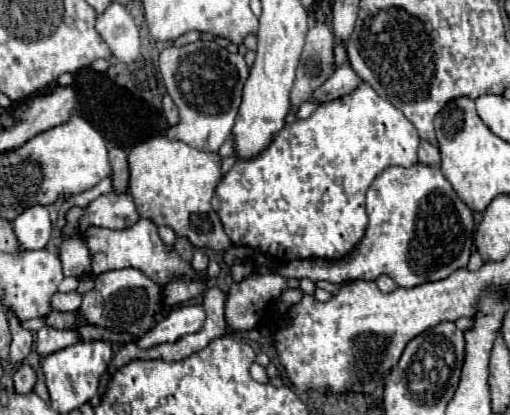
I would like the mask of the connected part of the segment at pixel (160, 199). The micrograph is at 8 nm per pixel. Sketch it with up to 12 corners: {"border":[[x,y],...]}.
{"border":[[156,136],[128,152],[140,218],[232,246],[210,206],[220,158]]}

